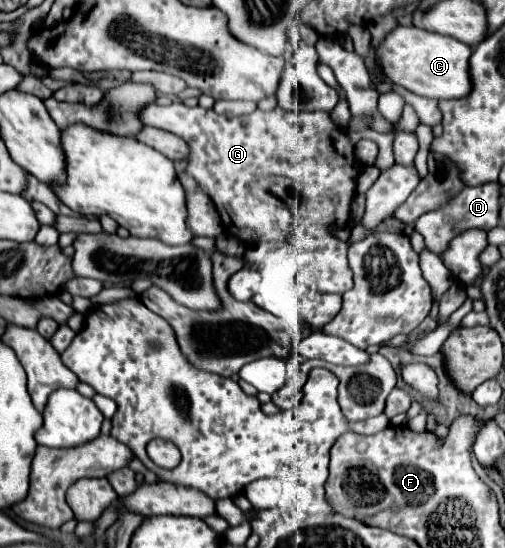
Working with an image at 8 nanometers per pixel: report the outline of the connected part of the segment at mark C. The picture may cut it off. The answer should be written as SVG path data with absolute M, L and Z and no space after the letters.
M395 27L381 43L383 73L407 91L429 99L461 99L471 93L469 57L473 49L453 37L417 27Z

